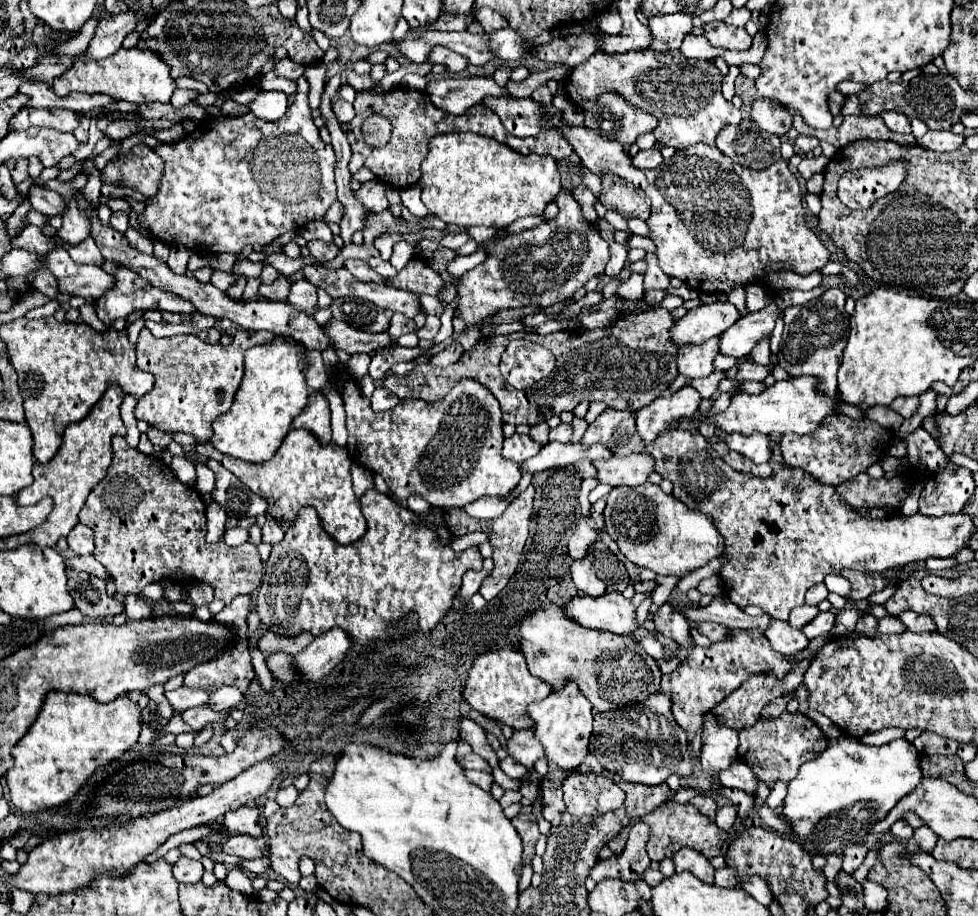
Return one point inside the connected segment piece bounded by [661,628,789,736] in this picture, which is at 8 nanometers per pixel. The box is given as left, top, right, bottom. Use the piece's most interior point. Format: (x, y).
(709, 674)

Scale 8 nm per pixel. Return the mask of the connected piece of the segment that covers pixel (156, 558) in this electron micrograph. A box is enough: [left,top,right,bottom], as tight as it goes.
[79,436,263,604]

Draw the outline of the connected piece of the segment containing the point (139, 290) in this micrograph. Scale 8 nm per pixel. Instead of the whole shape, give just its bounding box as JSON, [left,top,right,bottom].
[95,262,197,326]

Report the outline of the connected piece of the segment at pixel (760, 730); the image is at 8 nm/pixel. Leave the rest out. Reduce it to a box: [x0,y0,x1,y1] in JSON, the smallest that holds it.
[739,712,827,788]

